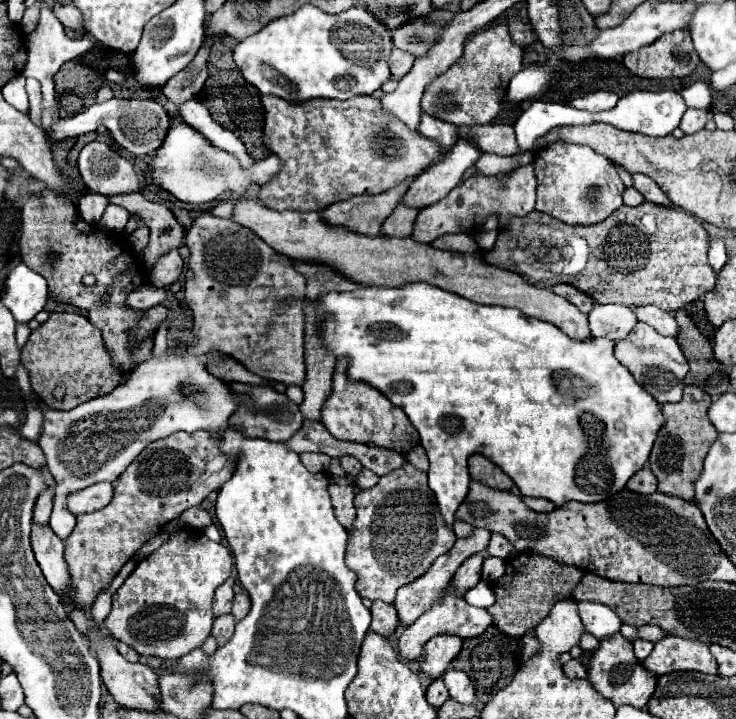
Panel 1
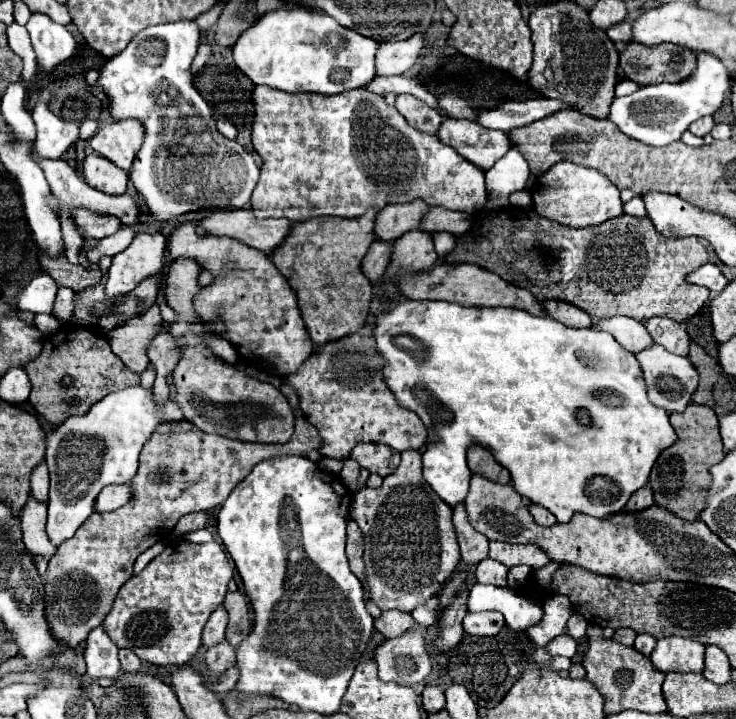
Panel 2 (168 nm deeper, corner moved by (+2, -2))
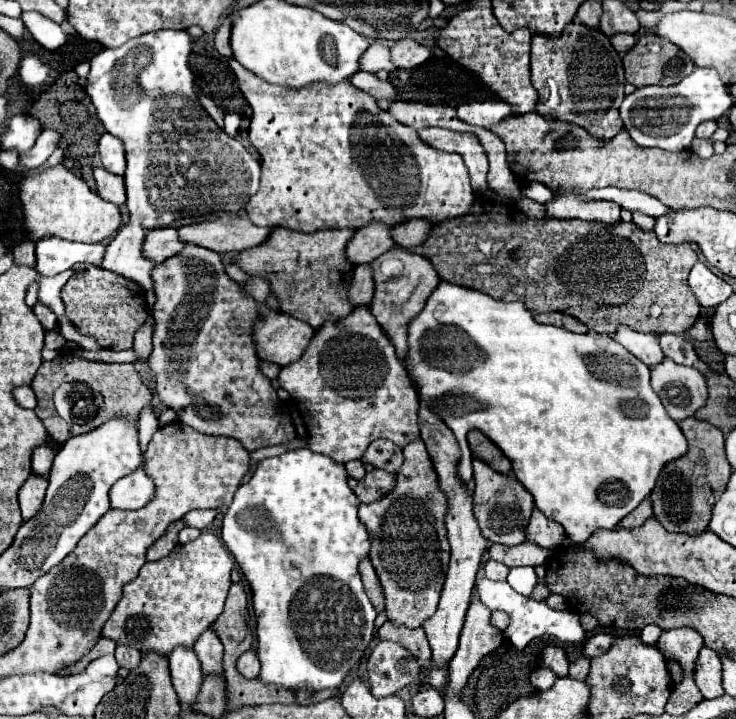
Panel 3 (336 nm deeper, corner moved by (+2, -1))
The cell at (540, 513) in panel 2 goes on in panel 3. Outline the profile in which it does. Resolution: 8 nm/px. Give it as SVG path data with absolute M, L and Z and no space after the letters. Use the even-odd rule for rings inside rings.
M534 509L532 519L526 527L526 539L540 545L542 549L554 549L566 539L566 533L564 533L562 525L546 519L542 515L542 511Z

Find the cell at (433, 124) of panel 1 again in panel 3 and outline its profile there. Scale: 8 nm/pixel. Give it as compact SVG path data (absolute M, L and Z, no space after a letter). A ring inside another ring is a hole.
M358 71L356 75L352 75L348 79L354 87L362 89L364 93L372 95L374 99L400 99L398 91L394 91L394 87L390 87L388 81L380 81L376 75L372 73L366 73L366 71Z

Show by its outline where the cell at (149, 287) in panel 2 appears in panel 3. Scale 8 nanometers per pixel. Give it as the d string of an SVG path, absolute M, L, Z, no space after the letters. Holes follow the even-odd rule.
M146 321L146 325L142 325L136 335L134 335L134 353L138 357L138 361L148 361L150 353L152 353L152 323Z

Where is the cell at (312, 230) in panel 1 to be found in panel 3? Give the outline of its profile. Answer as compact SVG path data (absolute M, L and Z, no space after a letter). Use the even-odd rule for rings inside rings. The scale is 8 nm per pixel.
M218 217L214 221L184 225L178 229L178 237L184 243L212 249L216 253L240 253L256 247L268 235L268 227L258 227L248 217Z

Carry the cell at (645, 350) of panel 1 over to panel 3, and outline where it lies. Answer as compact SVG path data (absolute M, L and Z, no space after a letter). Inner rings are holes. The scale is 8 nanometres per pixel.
M664 359L658 367L652 367L652 387L676 423L694 417L708 401L704 375L694 367L676 365L672 359Z

